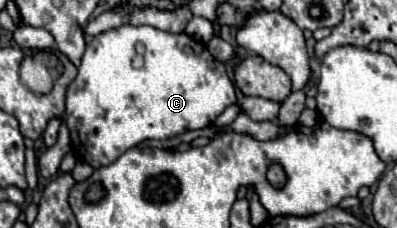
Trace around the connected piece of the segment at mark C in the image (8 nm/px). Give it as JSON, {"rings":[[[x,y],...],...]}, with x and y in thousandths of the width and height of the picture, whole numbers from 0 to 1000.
{"rings":[[[307,105],[237,158],[217,202],[196,333],[166,404],[166,544],[191,693],[232,737],[257,737],[358,614],[418,614],[463,588],[469,570],[519,561],[589,447],[589,368],[574,342],[564,281],[549,272],[514,193],[469,149],[433,149],[383,114]]]}

